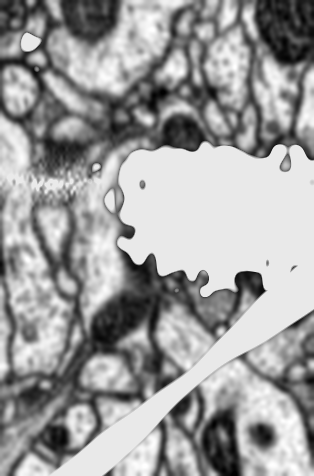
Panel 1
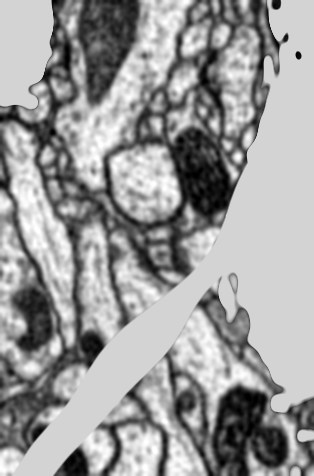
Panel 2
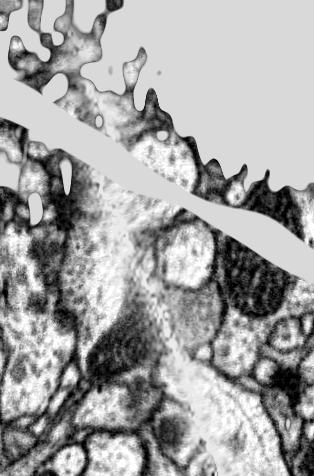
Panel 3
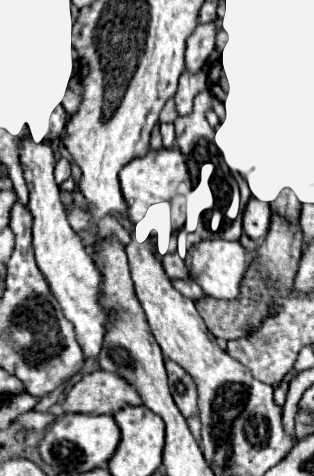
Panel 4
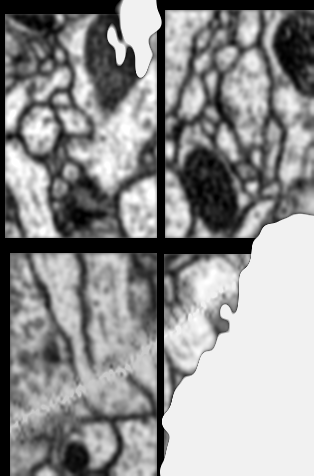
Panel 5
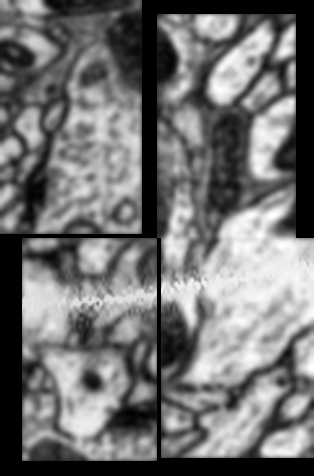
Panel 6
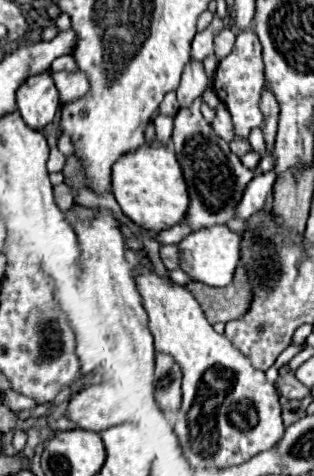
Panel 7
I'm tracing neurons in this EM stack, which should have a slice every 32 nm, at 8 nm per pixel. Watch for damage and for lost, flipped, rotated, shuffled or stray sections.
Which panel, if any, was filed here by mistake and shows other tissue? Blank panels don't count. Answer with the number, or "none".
6

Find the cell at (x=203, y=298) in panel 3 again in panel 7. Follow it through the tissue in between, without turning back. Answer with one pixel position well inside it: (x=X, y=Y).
(x=220, y=305)

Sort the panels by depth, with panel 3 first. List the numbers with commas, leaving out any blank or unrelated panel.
3, 1, 5, 7, 2, 4

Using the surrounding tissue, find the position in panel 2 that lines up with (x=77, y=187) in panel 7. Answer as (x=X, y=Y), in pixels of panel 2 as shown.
(x=70, y=181)

